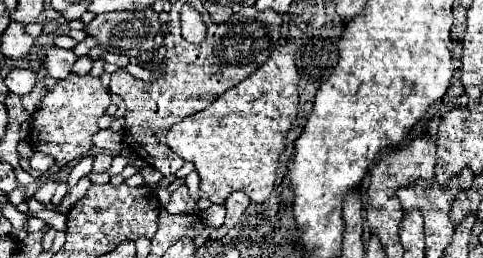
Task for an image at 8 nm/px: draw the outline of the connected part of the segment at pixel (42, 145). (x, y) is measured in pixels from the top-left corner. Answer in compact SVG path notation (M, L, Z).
M69 75L67 79L55 83L49 87L41 109L33 115L33 127L31 127L31 143L37 151L49 153L55 157L59 165L65 165L73 159L79 159L87 155L87 151L93 147L91 137L99 131L97 119L105 113L105 107L111 105L109 91L101 85L99 77L79 77Z

